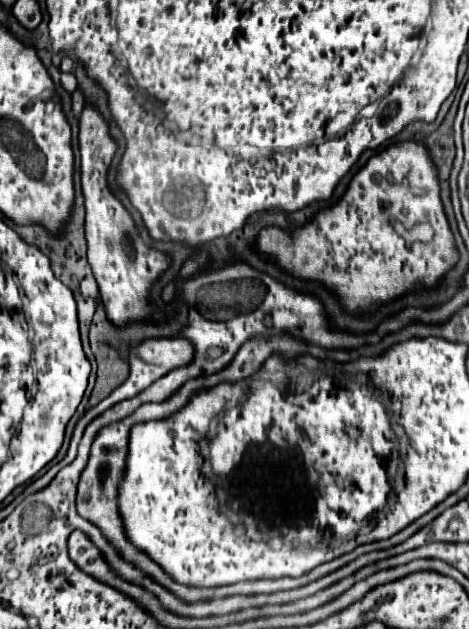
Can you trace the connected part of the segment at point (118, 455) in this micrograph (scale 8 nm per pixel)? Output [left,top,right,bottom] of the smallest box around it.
[77,382,371,603]

